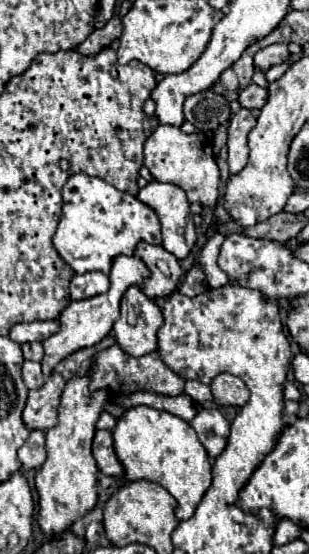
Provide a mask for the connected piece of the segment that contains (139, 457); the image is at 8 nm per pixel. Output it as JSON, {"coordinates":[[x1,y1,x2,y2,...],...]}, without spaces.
{"coordinates":[[140,405,128,409,116,421,112,435,118,461,124,467,124,477,120,483,150,481,164,487,178,501,174,509,176,519,190,519,212,483,212,465,208,461,208,453,190,423,166,411]]}

